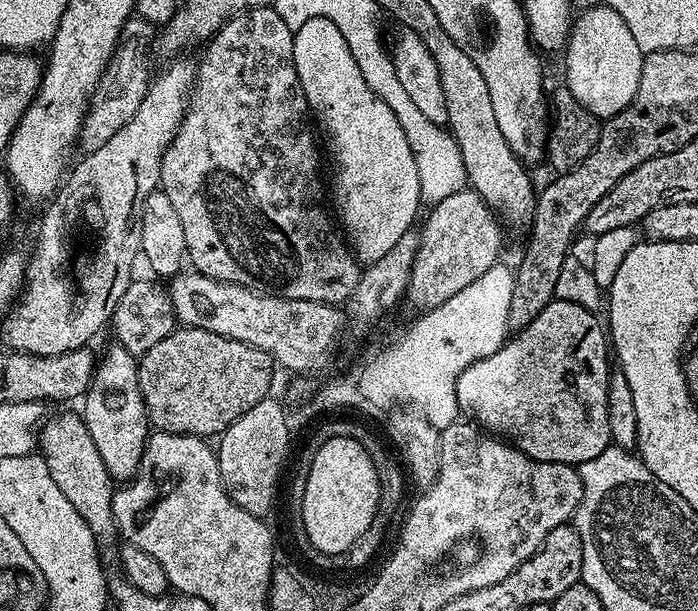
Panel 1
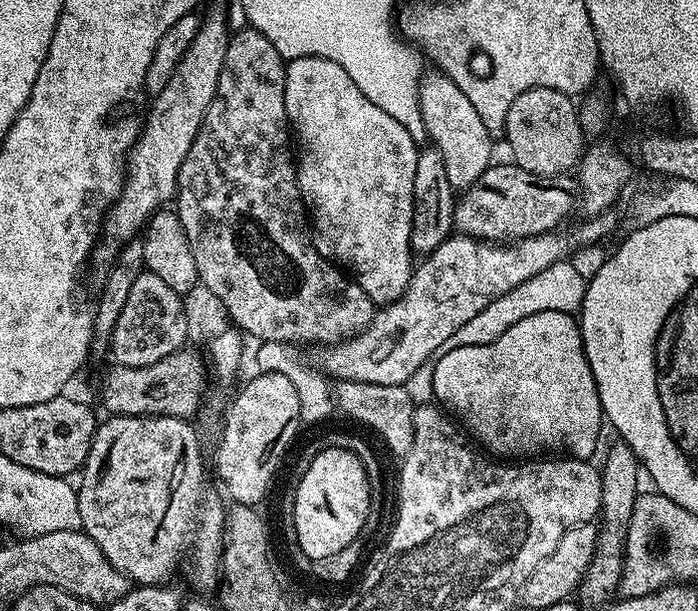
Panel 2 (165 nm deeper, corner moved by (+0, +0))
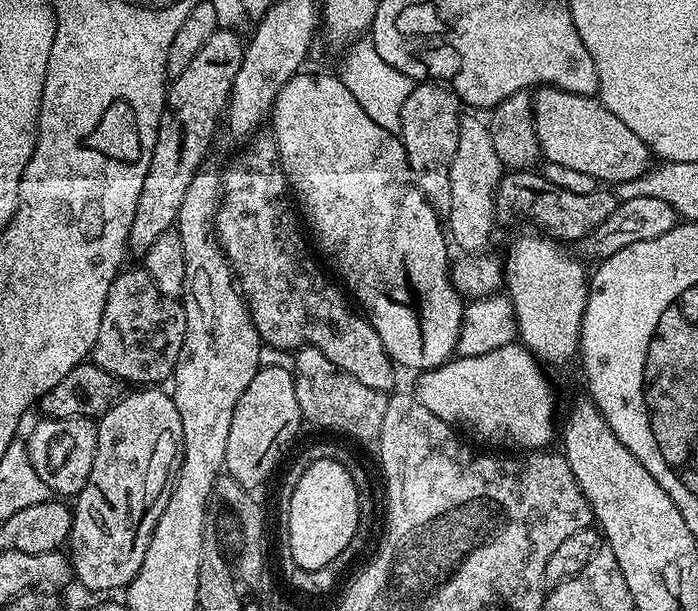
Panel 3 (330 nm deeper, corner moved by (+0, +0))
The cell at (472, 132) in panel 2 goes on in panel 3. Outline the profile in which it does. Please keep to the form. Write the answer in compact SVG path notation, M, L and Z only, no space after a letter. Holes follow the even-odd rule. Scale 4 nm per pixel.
M464 114L460 117L458 130L458 150L454 154L454 162L450 166L450 214L446 217L446 232L451 243L460 247L464 254L483 252L489 246L488 239L492 236L492 227L498 224L496 215L496 188L500 184L502 165L498 154L494 154L492 130L487 123L479 120L479 115Z

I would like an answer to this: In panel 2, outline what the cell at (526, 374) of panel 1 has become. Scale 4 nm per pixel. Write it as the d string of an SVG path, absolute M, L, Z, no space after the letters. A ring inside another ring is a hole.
M542 310L538 314L530 314L530 318L522 318L522 322L514 322L514 326L510 326L510 330L506 330L506 334L502 334L502 338L494 338L494 342L486 342L485 344L457 344L449 347L447 350L441 351L435 357L432 364L432 394L467 429L471 439L483 445L493 457L536 458L541 454L551 453L548 452L551 448L564 447L568 451L565 453L569 457L591 461L593 459L592 455L596 452L596 439L600 436L600 424L602 425L598 386L594 382L594 374L590 370L590 362L584 353L580 326L577 317L573 313L559 312L558 310Z

